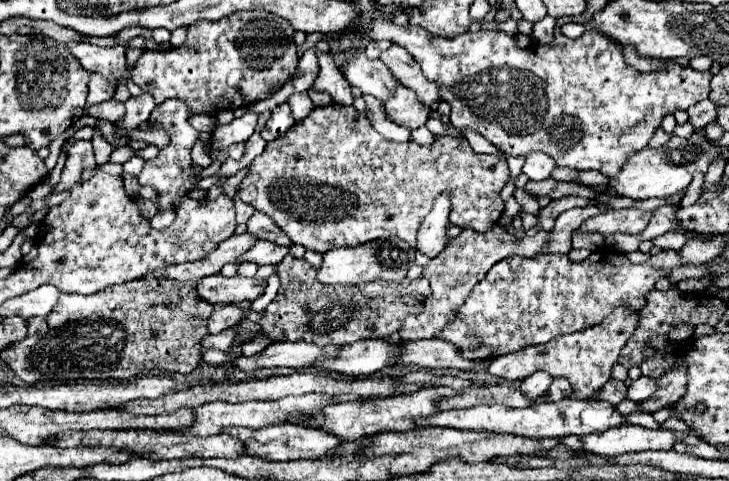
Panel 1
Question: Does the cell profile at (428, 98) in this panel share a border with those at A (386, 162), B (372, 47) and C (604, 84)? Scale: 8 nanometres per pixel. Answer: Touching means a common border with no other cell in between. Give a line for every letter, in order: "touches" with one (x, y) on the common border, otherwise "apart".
A: apart
B: touches (384, 49)
C: touches (419, 67)

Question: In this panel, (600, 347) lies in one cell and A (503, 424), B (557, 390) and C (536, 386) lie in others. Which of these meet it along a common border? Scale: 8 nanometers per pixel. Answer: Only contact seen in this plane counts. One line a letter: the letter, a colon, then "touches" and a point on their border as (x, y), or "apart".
A: touches (580, 399)
B: touches (568, 380)
C: touches (537, 370)

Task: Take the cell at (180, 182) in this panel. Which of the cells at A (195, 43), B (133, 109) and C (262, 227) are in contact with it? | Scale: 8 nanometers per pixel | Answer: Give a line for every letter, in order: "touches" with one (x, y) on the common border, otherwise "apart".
A: touches (181, 101)
B: touches (151, 112)
C: apart

